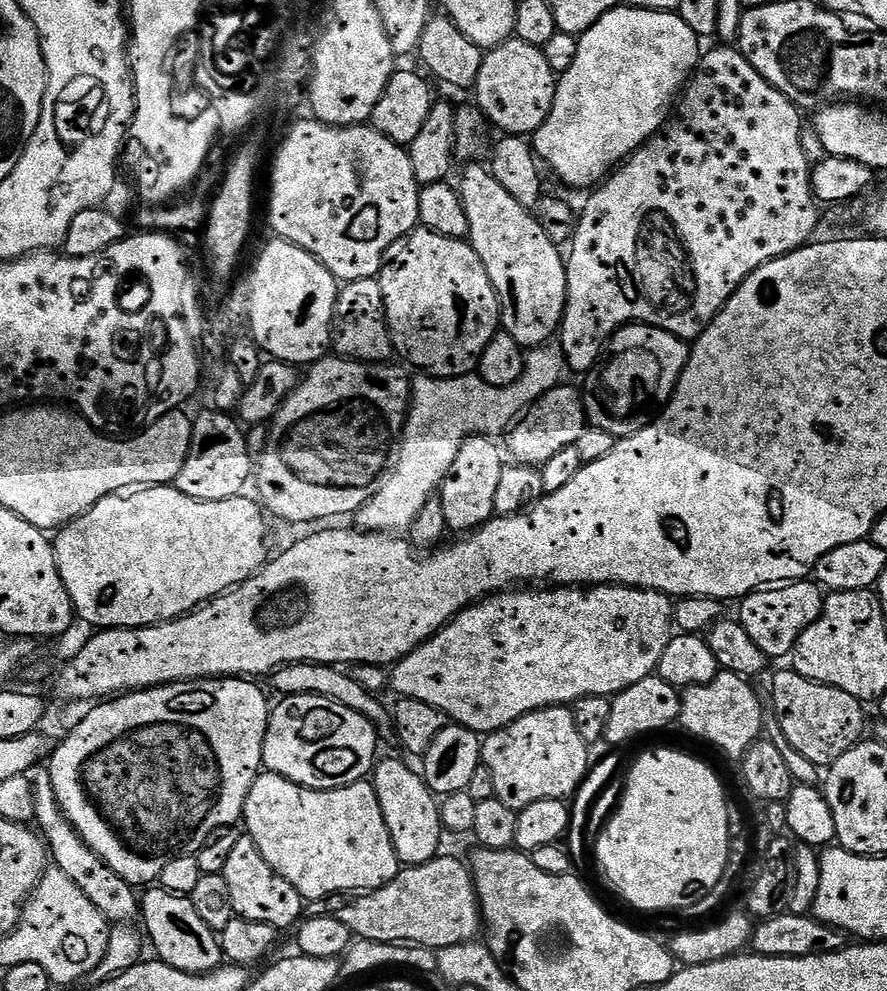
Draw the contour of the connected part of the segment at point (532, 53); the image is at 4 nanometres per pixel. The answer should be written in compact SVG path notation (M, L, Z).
M510 39L491 49L478 70L475 103L484 113L489 125L501 128L509 136L531 137L546 122L554 106L558 73L550 70L543 48L535 48L518 39Z

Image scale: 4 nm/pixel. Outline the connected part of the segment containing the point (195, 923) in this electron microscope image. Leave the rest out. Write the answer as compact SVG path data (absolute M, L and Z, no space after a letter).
M159 886L149 887L143 893L140 900L140 914L142 920L144 918L144 930L147 934L149 943L156 950L157 959L163 961L164 964L170 965L180 971L186 973L206 974L217 969L223 963L223 952L221 950L219 937L214 933L206 922L198 915L198 910L195 909L191 897L175 895L173 892L167 891Z

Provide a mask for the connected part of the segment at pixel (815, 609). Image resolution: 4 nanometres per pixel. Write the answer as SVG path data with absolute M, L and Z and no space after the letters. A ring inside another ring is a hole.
M811 579L794 580L779 586L769 586L743 597L739 601L740 624L754 638L758 650L762 650L769 658L787 657L796 647L798 638L818 619L824 609L825 593L820 584Z

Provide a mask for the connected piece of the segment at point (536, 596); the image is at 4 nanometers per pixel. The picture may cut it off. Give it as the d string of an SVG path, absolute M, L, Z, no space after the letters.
M598 584L595 586L548 586L543 590L505 590L497 592L494 596L485 596L482 600L477 600L476 603L470 605L468 608L463 608L462 611L454 617L448 625L440 628L435 632L425 644L420 644L414 649L409 656L402 657L397 660L390 672L390 688L397 697L405 700L417 700L418 702L426 702L426 706L434 706L438 710L442 710L445 716L453 724L460 724L464 728L469 728L470 731L477 734L487 734L489 732L497 732L500 728L510 726L510 722L514 722L518 718L522 718L531 712L537 712L543 708L559 708L561 706L571 706L577 700L586 698L587 696L607 696L609 698L615 697L618 692L625 692L630 686L634 686L638 682L642 682L646 677L653 675L657 671L663 651L666 650L667 644L672 640L674 635L674 600L673 597L667 596L665 592L655 592L654 590L645 590L644 588L623 588L620 584Z

